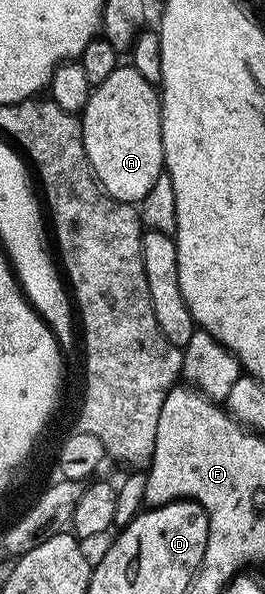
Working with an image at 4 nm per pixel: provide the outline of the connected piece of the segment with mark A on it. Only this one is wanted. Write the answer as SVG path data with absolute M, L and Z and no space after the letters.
M121 63L103 83L93 88L80 122L86 155L92 164L100 186L119 201L138 203L154 187L154 179L165 172L164 148L162 147L162 119L160 118L160 95L157 86L151 85L131 64Z

